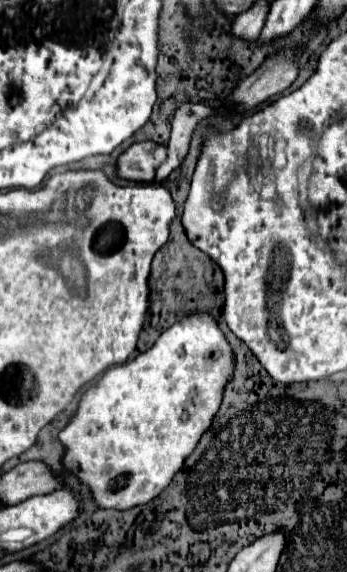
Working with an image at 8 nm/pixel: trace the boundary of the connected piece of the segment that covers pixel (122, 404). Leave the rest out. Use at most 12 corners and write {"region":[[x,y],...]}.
{"region":[[208,314],[108,368],[58,434],[98,508],[150,502],[232,378]]}

